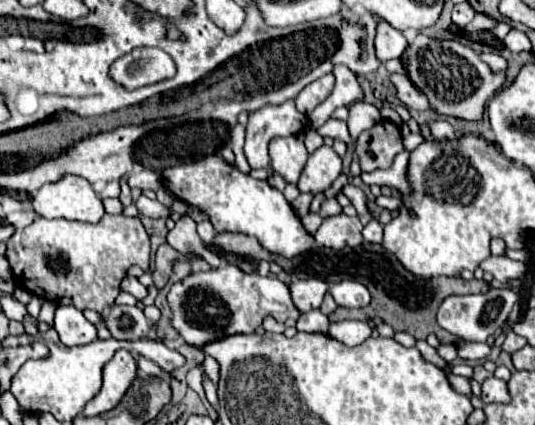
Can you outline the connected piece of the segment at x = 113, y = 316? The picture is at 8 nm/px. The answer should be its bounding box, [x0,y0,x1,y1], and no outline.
[102,306,150,340]

